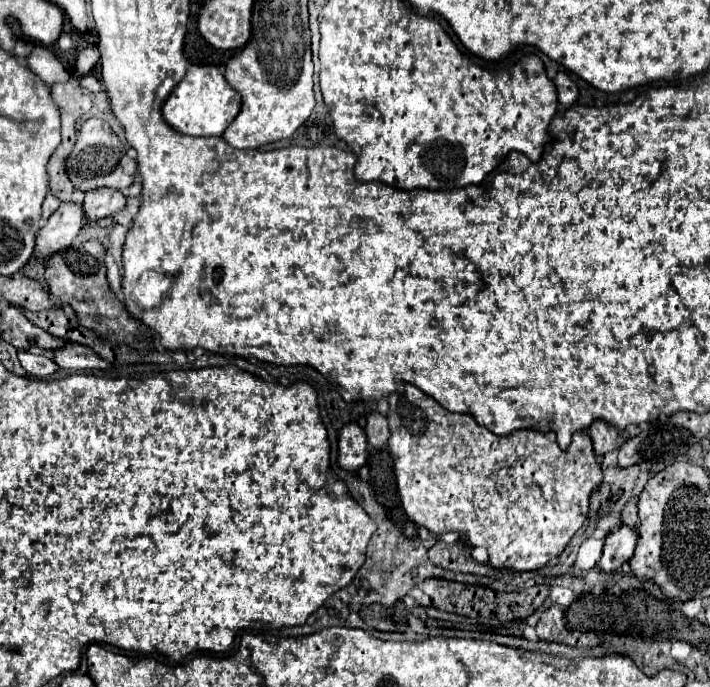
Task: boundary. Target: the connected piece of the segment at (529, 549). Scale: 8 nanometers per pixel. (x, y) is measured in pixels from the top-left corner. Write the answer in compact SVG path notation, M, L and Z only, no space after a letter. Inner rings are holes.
M403 383L399 391L389 395L389 417L387 419L389 419L389 431L391 431L389 449L391 449L391 455L395 461L397 489L399 489L399 497L401 497L407 517L417 525L423 525L427 531L431 531L435 535L441 535L447 531L457 531L461 535L461 541L465 541L469 547L477 547L477 545L487 547L489 563L497 569L509 567L513 571L537 571L537 569L545 567L549 559L557 557L563 551L563 547L569 543L569 539L575 535L575 531L583 525L583 521L587 517L587 509L589 509L589 495L603 479L597 457L593 457L593 445L591 445L591 437L587 431L575 433L567 451L563 451L557 445L553 431L541 433L541 431L533 431L533 429L517 429L507 437L499 437L499 435L493 435L489 429L477 425L471 415L459 415L459 413L451 413L451 411L443 409L435 399L431 399L429 395L425 395L421 389L417 389L411 383Z

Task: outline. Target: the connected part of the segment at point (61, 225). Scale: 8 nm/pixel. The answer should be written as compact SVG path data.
M61 203L37 233L35 255L47 259L55 251L69 247L85 223L87 217L83 211L83 203Z

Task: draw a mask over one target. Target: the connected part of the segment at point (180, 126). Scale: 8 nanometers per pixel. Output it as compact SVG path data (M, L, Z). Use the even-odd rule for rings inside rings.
M191 65L183 81L173 89L163 105L163 117L173 129L193 137L221 137L241 109L239 93L227 83L215 65Z

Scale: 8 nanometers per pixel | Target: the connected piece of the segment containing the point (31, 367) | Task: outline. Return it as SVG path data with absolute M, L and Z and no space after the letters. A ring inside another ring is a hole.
M19 351L19 363L21 363L23 369L27 371L27 375L39 377L39 379L49 377L53 371L59 369L59 367L53 363L53 359L49 359L47 355L33 355L33 353L29 353L29 351Z

